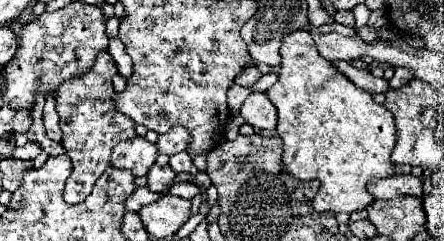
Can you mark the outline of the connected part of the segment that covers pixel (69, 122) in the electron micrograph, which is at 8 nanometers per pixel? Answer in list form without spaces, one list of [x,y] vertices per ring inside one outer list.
[[[106,49],[96,57],[94,65],[82,77],[64,81],[56,93],[56,111],[60,115],[62,145],[66,155],[72,157],[72,173],[64,187],[64,197],[70,203],[80,203],[94,187],[94,181],[110,167],[110,155],[114,145],[126,139],[134,139],[136,123],[130,121],[124,113],[118,113],[114,105],[112,77],[116,75],[116,65]]]

